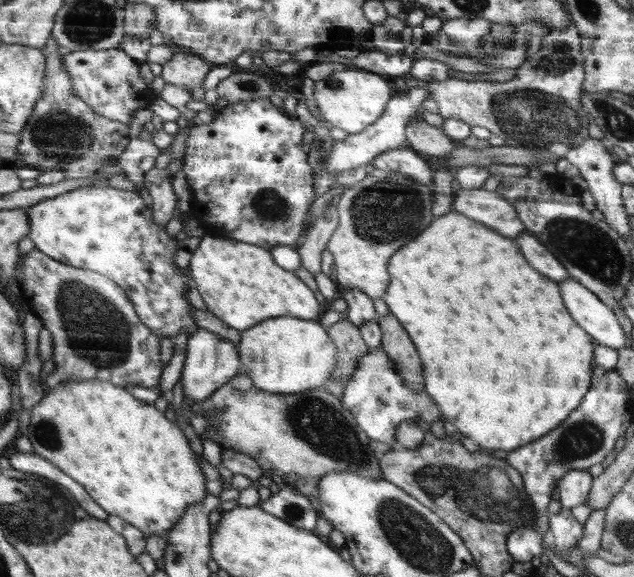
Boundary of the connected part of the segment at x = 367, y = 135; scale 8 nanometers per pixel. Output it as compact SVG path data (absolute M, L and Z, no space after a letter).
M409 88L407 92L397 91L388 104L388 108L380 120L360 133L348 134L343 140L335 141L329 156L322 162L320 169L331 171L333 174L341 174L344 170L367 166L382 152L393 148L408 148L408 138L405 136L405 127L416 119L417 111L422 110L422 104L430 98L427 88Z

